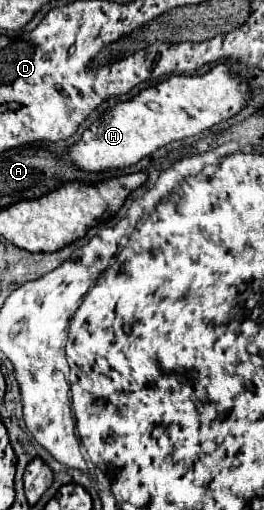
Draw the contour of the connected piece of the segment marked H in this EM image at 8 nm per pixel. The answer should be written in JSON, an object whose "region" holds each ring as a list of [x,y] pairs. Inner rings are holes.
{"region":[[[223,64],[203,76],[171,76],[153,88],[141,90],[135,98],[105,110],[103,116],[83,132],[81,140],[69,146],[59,158],[73,162],[75,168],[87,174],[127,168],[169,142],[185,140],[231,118],[243,108],[247,90],[245,80],[229,74],[229,68]]]}

